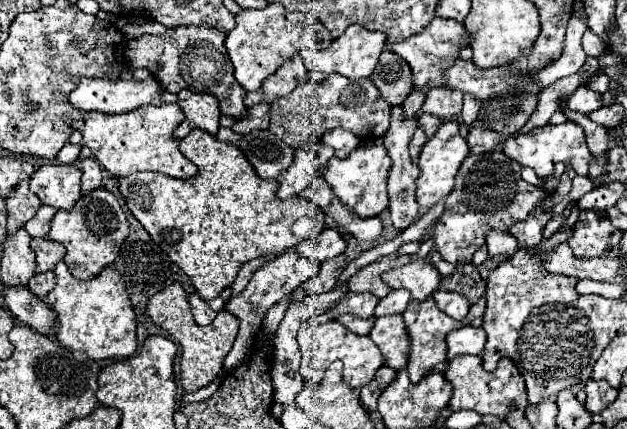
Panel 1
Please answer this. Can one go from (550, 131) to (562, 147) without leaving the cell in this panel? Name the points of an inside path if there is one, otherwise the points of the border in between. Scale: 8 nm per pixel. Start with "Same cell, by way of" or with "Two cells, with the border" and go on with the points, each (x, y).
Same cell, by way of (555, 140)

